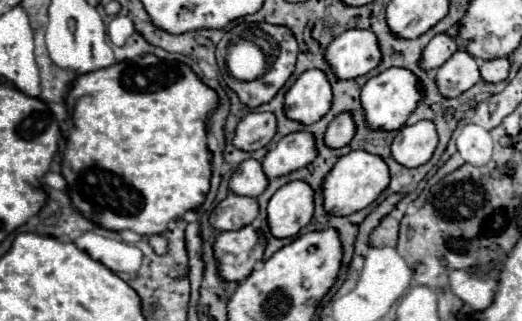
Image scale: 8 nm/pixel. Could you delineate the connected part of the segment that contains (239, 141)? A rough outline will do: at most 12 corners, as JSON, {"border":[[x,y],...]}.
{"border":[[250,112],[238,122],[238,150],[266,146],[276,132],[274,114]]}

